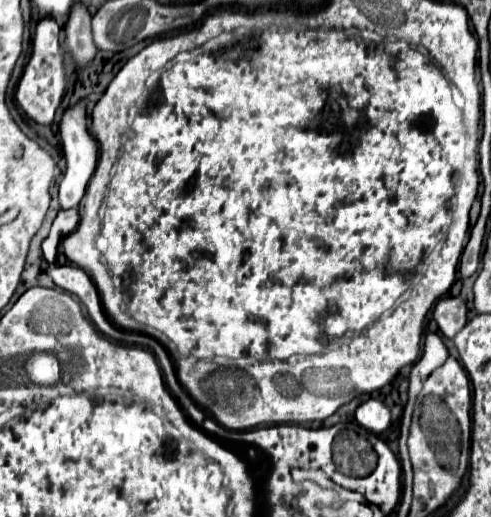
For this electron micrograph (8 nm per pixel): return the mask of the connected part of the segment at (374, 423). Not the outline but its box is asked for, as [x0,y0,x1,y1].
[355,399,391,435]

